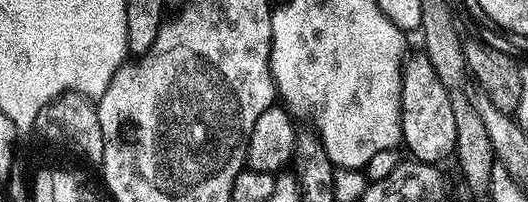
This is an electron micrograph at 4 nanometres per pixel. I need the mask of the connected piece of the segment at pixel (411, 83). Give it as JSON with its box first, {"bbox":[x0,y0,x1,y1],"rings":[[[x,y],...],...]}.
{"bbox":[399,53,457,165],"rings":[[[424,53],[408,54],[401,63],[401,93],[399,113],[401,115],[402,146],[412,160],[432,165],[442,164],[442,159],[454,152],[457,141],[457,124],[454,120],[452,92],[442,83],[437,69],[433,69],[429,57]]]}

